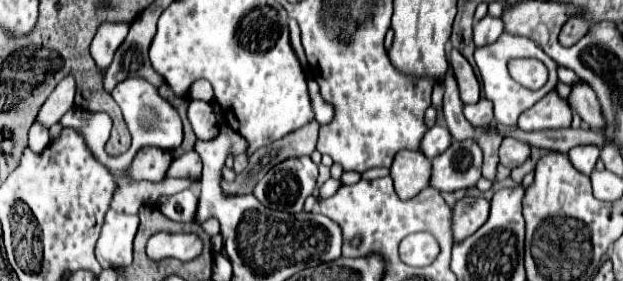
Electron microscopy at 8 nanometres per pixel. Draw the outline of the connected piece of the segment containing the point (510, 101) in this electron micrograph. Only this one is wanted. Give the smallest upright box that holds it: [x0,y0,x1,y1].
[475,33,557,127]

